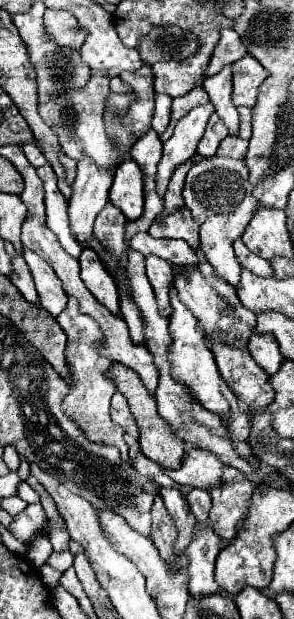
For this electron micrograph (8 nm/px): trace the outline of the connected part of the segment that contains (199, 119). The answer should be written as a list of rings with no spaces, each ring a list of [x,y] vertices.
[[[212,104],[190,110],[176,124],[172,138],[168,142],[164,142],[164,156],[158,164],[158,174],[156,174],[156,192],[160,198],[164,198],[172,172],[196,154],[196,146],[204,134],[206,122],[212,112],[214,112]]]

